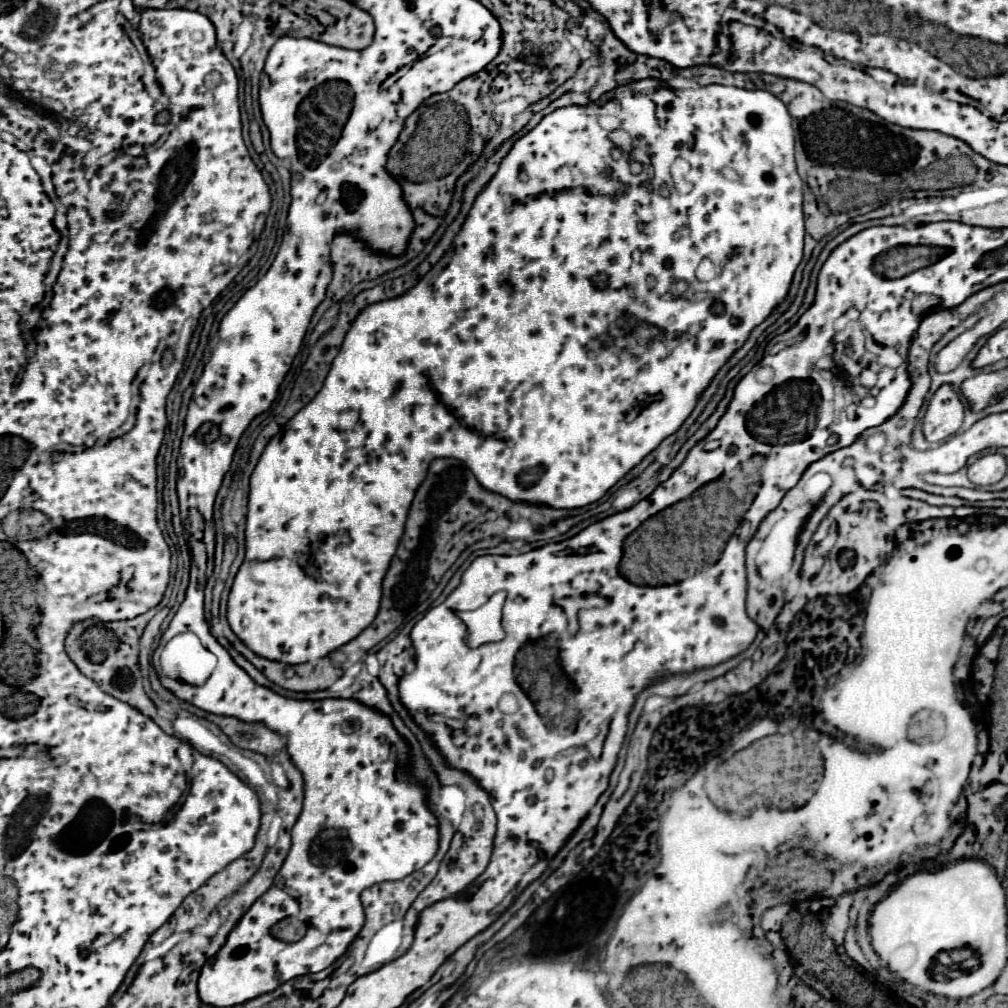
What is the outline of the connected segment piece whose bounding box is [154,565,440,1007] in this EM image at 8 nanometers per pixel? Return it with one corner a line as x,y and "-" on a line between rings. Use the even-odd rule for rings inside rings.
196,565
192,567
189,586
185,599
176,611
176,619
170,621
170,627
164,631
160,639
160,647
154,653
154,659
160,657
164,645
178,633
194,633
202,641
202,645
218,657
218,665
214,673
208,677
204,685
178,683
166,675
160,675
160,681
166,689
170,689
178,699
188,701
208,713
228,715
242,721
262,721
272,731
280,735
288,735
288,755
294,765
304,775
304,809
292,827
292,847
290,853
278,871
274,885
266,891
266,899
254,901
254,905
242,915
242,921
234,925
226,943
220,951
206,961
202,973
198,977
198,995
206,1005
214,1007
232,1007
244,1001
250,1001
262,993
274,991
280,983
290,981
304,973
316,973
326,969
334,959
338,959
350,941
358,935
364,925
364,911
360,905
360,893
376,883
404,879
406,875
422,869
426,863
434,859
440,843
438,817
428,807
428,797
418,797
420,793
408,795
410,785
396,781
396,771
402,763
410,759
410,745
392,725
392,719
378,709
366,709
360,701
354,699
322,699
322,701
298,701
288,699
272,689
266,689
250,679
250,675
238,667
228,651
210,635
208,623
204,619
204,590
197,588
-
338,833
348,837
348,843
338,841
-
284,917
304,919
308,925
306,935
298,943
282,943
270,935
270,927

